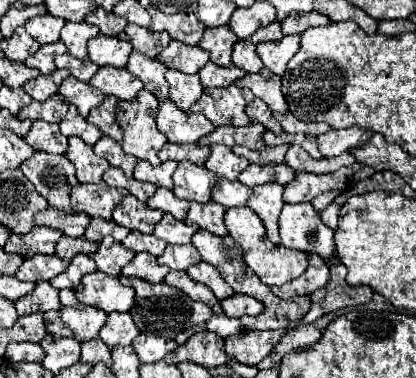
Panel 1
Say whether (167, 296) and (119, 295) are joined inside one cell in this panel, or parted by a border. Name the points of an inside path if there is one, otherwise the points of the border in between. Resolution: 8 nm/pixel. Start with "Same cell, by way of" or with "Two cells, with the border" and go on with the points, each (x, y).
Two cells, with the border (119, 278), (120, 284), (122, 284), (122, 286), (127, 286), (135, 290), (134, 305), (130, 308), (130, 311)

